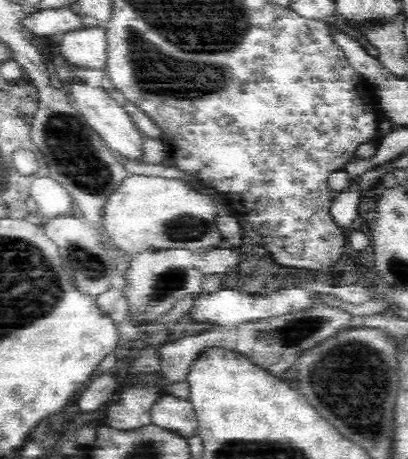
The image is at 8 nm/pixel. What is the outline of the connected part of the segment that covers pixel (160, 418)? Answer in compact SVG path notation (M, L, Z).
M164 395L151 408L152 424L164 428L182 439L194 438L198 434L196 415L189 399Z

